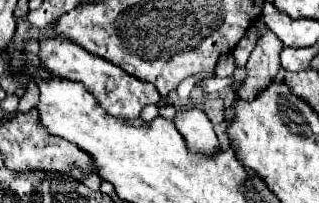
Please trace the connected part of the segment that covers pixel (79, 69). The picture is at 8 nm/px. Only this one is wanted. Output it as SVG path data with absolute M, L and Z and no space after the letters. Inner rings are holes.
M43 38L43 40L39 40L39 46L41 46L41 50L39 50L41 64L51 74L65 78L65 80L85 84L85 88L95 96L95 100L101 104L101 108L115 118L135 120L141 116L141 110L145 106L159 104L159 100L161 100L161 96L159 96L157 88L153 88L153 84L141 82L141 80L129 76L127 72L123 72L121 68L113 66L107 60L89 56L89 52L85 52L81 46L65 40L65 38Z

